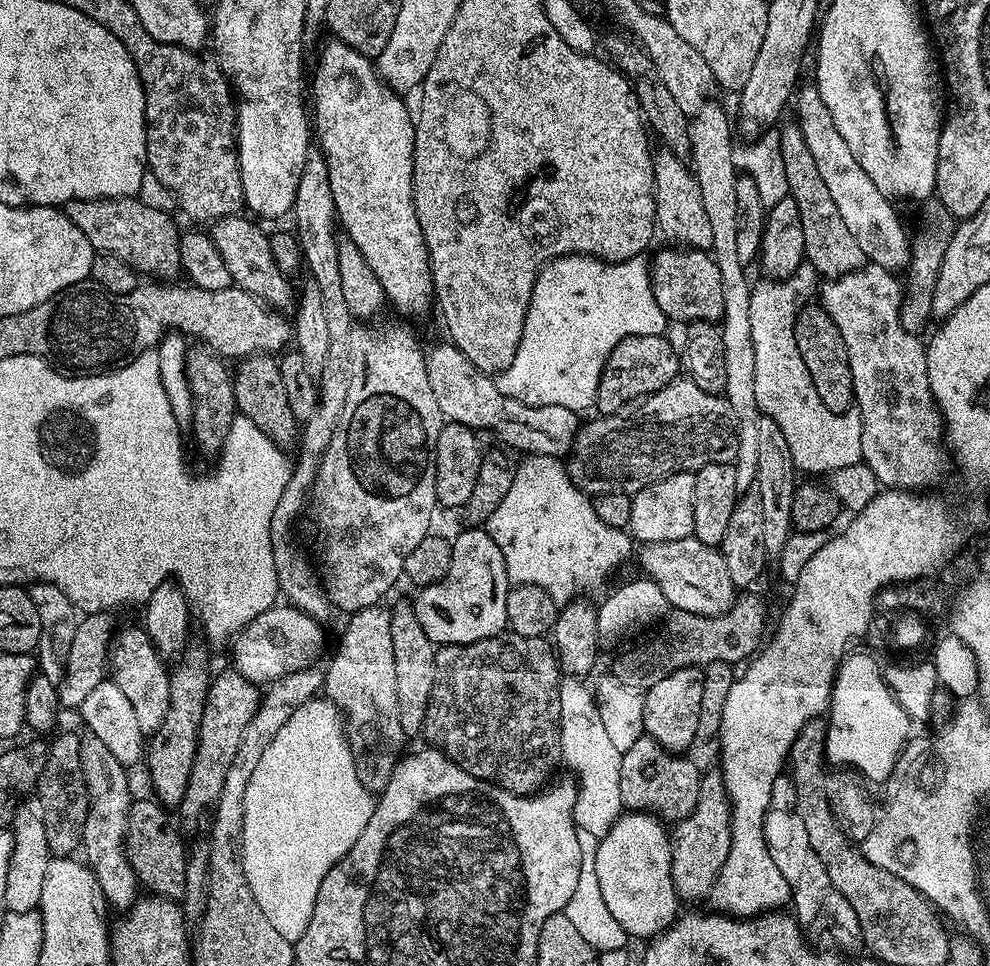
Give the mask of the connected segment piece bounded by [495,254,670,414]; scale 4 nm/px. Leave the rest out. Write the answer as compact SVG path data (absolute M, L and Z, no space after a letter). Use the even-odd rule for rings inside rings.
M573 254L571 256L558 256L555 260L548 261L536 276L534 288L528 302L528 309L525 310L524 325L522 326L522 336L518 342L518 350L514 354L510 366L506 366L495 377L498 390L502 390L502 394L506 394L510 398L518 398L518 402L526 402L534 406L566 406L578 414L583 413L583 408L591 409L596 403L596 391L598 390L600 375L614 350L614 346L618 346L618 342L622 342L631 336L664 336L667 333L667 328L670 327L667 314L662 310L662 306L658 306L658 302L654 300L650 264L647 259L644 259L643 255L638 255L614 264L591 254Z

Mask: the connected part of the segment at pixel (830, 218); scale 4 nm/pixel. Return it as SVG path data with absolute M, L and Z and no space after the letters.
M788 118L779 125L779 130L783 165L786 166L789 193L797 200L799 239L803 241L807 263L812 263L813 270L821 272L824 278L844 276L863 268L866 257L862 254L862 246L858 246L854 234L850 234L842 214L838 214L838 206L834 206L834 198L830 198L830 190L826 190L826 182L822 182L822 174L818 174L818 166L806 147L806 138L802 138L800 125L795 119Z

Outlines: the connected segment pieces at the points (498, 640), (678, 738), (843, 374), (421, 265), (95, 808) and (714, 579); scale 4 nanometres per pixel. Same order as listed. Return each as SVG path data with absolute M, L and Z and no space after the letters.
M505 630L499 636L482 638L478 642L469 644L445 644L436 649L436 673L434 674L434 690L430 690L430 702L426 710L423 739L431 747L439 748L444 755L450 757L466 774L474 774L474 778L485 780L487 784L496 784L515 796L527 796L535 793L540 784L552 772L552 767L558 762L558 749L560 748L560 685L562 673L558 657L553 645L543 636L523 636L511 630Z
M699 667L674 670L644 693L644 735L654 738L654 742L658 742L668 752L684 754L689 751L687 748L691 744L697 743L698 709L702 707L703 677L703 671Z
M812 302L799 309L796 314L796 345L798 354L810 374L810 382L814 382L814 390L818 390L818 398L831 412L846 412L853 407L852 375L850 374L850 358L846 350L846 342L834 326L834 322L821 308L819 303Z
M335 38L329 39L329 44L320 52L320 57L316 60L316 124L314 120L314 132L320 135L318 147L330 174L330 194L334 194L334 206L336 207L336 219L339 227L346 231L347 239L362 250L362 258L374 270L374 278L382 282L387 303L392 304L404 316L424 316L428 312L428 307L433 307L434 293L432 290L432 267L428 261L428 247L422 234L422 226L418 222L418 214L414 210L414 198L412 197L412 167L414 166L414 142L416 141L416 121L413 113L408 113L408 108L403 104L401 93L393 92L387 84L381 80L376 72L376 65L369 57L363 56L358 50L346 46L342 41Z
M91 734L80 736L80 765L88 791L88 813L86 826L82 826L83 859L96 875L98 886L105 901L113 909L127 910L138 899L138 881L134 870L128 864L128 851L125 848L128 812L134 801L134 794L128 789L129 769L106 747L102 738Z
M694 535L674 542L645 544L639 552L643 575L655 582L675 610L686 610L699 616L717 616L730 610L737 598L738 590L730 582L730 573L726 571L719 547L704 544Z

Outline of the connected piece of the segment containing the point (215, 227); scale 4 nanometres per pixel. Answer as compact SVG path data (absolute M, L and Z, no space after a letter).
M244 214L223 216L221 220L211 221L210 235L218 254L222 254L222 262L226 262L226 270L230 270L230 278L235 287L254 294L270 308L291 309L294 304L293 281L284 276L282 270L278 270L269 233L264 233L259 226L261 227L255 219Z

